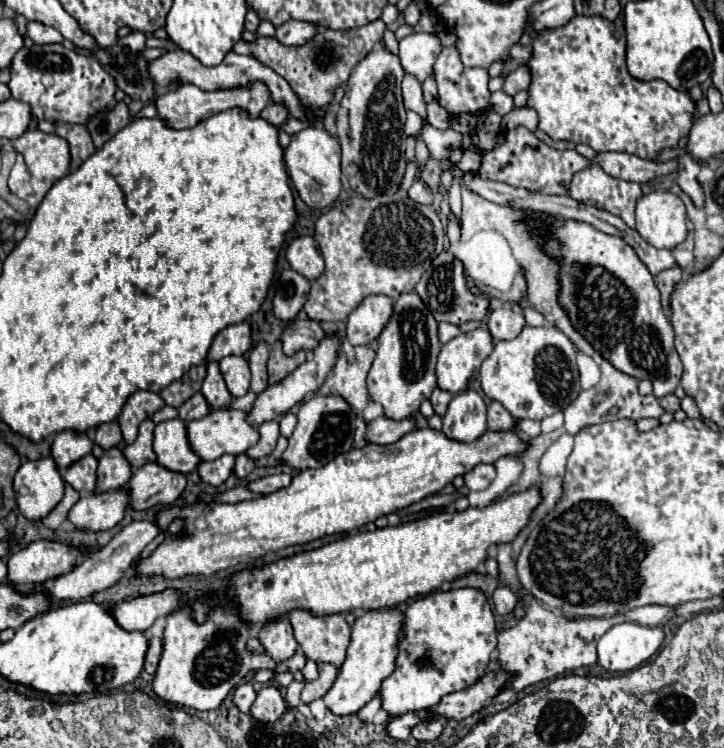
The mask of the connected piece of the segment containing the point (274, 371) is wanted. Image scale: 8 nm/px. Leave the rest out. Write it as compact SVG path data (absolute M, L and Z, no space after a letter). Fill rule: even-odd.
M280 340L272 346L272 352L270 352L270 360L268 360L268 380L270 384L276 384L280 380L284 380L290 372L294 372L302 362L306 360L306 352L300 350L296 352L294 356L286 356L282 352L282 344Z

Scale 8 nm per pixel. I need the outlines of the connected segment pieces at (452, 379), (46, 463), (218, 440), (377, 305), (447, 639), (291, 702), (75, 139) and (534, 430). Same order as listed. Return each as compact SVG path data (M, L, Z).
M486 328L460 334L446 342L436 364L438 388L458 394L468 388L468 380L492 352L492 336Z
M50 456L28 460L14 476L14 492L22 516L42 520L62 500L64 480Z
M222 408L222 410L212 410L208 416L198 418L188 422L188 438L192 444L192 450L202 458L202 460L216 460L222 454L242 454L248 448L252 448L260 434L254 424L246 420L246 412L234 410L234 408Z
M368 296L348 316L346 338L352 346L374 342L392 316L394 300L388 296Z
M456 588L414 600L404 612L396 668L380 688L384 712L398 718L414 710L432 710L444 694L468 688L484 676L494 650L496 624L482 590Z
M292 682L288 688L286 688L286 696L284 696L284 700L286 700L286 710L292 710L292 708L296 708L298 704L300 704L300 690L302 690L302 686L304 686L304 682Z
M56 124L56 133L68 140L70 144L70 154L72 154L72 164L70 168L76 170L92 152L96 152L92 138L88 136L88 130L82 124Z
M518 420L516 426L518 426L520 432L528 434L530 438L536 438L536 436L542 434L542 430L540 430L540 422L534 422L534 420Z

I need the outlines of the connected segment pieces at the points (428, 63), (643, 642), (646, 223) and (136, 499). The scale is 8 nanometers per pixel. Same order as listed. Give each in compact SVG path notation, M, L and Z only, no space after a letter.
M412 34L400 40L400 62L406 72L412 72L420 82L432 72L432 66L442 52L440 38L436 34Z
M632 622L616 624L598 642L598 662L610 672L620 672L620 674L630 672L630 670L642 666L644 662L648 662L660 648L662 640L664 640L664 630L660 626L646 628L646 626L632 624Z
M652 190L638 200L636 230L656 248L674 248L686 240L686 206L668 190Z
M148 462L128 482L130 506L134 510L146 510L156 504L170 506L182 494L184 486L184 474L172 472L158 462Z

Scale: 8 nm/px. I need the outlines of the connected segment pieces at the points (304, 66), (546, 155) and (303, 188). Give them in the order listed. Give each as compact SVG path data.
M378 18L366 26L350 28L350 30L318 28L318 34L304 46L284 46L274 36L270 36L270 38L256 36L254 42L240 40L232 50L236 54L250 54L258 62L272 68L276 74L280 74L292 86L300 104L306 110L316 110L316 108L332 102L334 90L348 80L352 68L376 46L376 42L380 42L384 30L386 30L386 24Z
M518 126L514 130L506 132L506 138L502 144L498 144L490 152L482 152L482 164L478 170L480 178L506 182L510 186L522 186L530 192L542 192L542 194L568 194L570 180L576 172L590 166L590 160L580 156L576 150L556 150L546 146L542 140L534 136L524 126Z
M310 126L300 130L298 134L292 136L290 146L284 152L284 162L290 174L292 184L296 186L300 198L310 206L310 208L326 208L330 206L340 190L340 144L338 138L326 132L322 126Z

